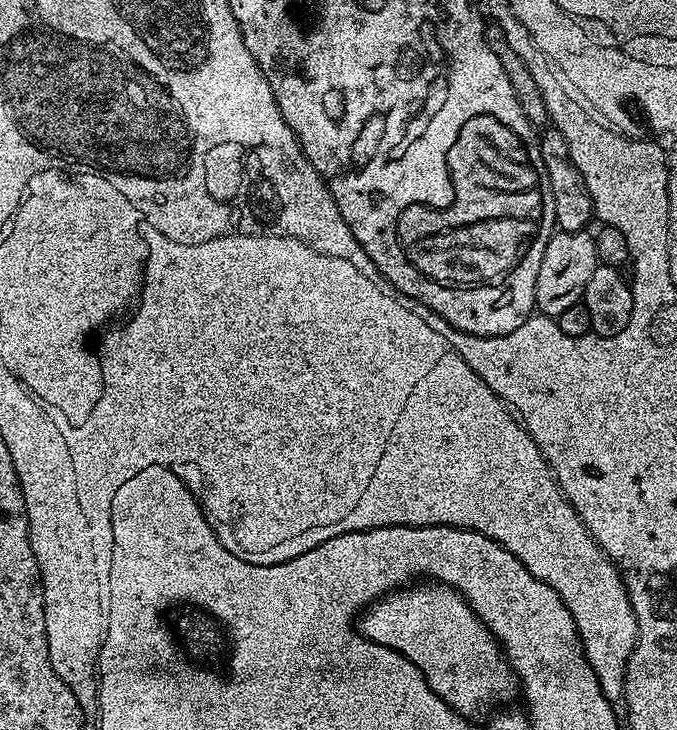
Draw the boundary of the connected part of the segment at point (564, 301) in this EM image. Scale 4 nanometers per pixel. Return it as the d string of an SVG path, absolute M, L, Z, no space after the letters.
M553 231L544 247L542 266L538 266L535 311L541 316L555 318L562 314L562 310L581 303L586 282L590 282L590 274L594 274L597 263L596 238L591 231Z

